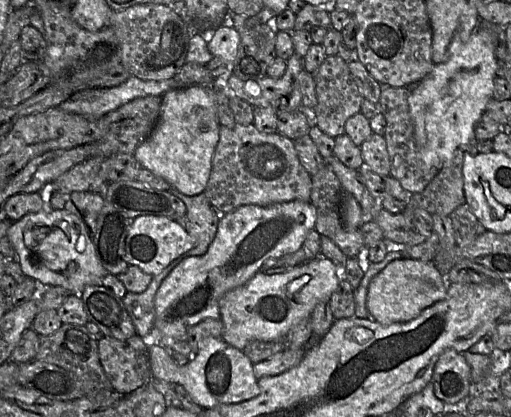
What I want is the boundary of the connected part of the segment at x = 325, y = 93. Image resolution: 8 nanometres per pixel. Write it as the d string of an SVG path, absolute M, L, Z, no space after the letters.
M338 55L326 56L313 75L317 105L309 113L312 123L333 138L345 134L346 121L361 111L365 99L350 72L348 63Z

